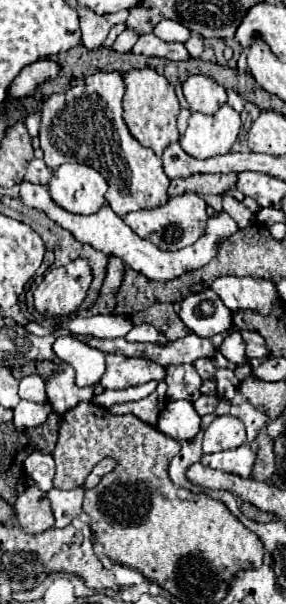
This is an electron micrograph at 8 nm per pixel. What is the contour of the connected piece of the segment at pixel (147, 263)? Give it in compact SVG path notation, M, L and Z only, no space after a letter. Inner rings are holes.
M27 181L21 183L21 199L23 199L23 203L25 203L27 207L33 207L33 209L39 209L39 211L47 213L49 219L53 219L55 223L59 223L63 229L71 231L77 241L87 243L87 245L91 245L91 247L95 247L97 251L103 251L103 253L107 253L107 255L119 257L125 265L129 265L129 267L135 269L137 273L143 273L145 277L155 279L155 281L161 281L161 279L165 279L165 281L167 281L167 279L175 279L177 275L181 275L181 273L185 273L185 271L191 271L191 269L197 269L197 267L207 265L207 263L215 257L219 245L239 229L239 227L235 225L235 221L233 221L225 211L219 211L215 217L209 217L209 219L207 219L207 229L205 229L205 233L199 237L199 241L195 241L191 247L185 247L185 249L181 249L181 251L169 253L169 251L161 251L157 245L149 243L147 239L141 239L139 235L135 235L135 233L123 223L123 219L121 219L109 205L101 207L101 211L97 211L97 213L93 213L93 215L73 215L73 213L69 213L69 211L57 207L57 205L49 199L49 193L47 193L47 189L45 189L43 185L33 185L33 183L27 183Z

